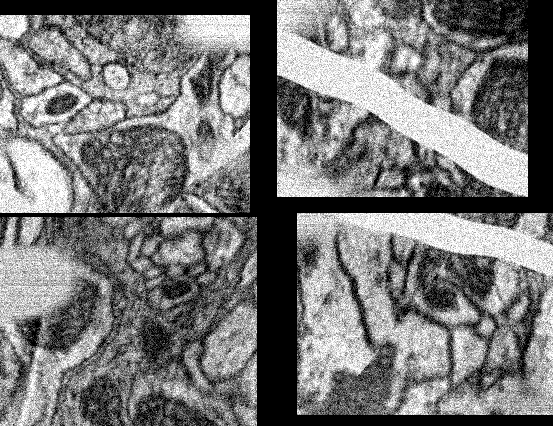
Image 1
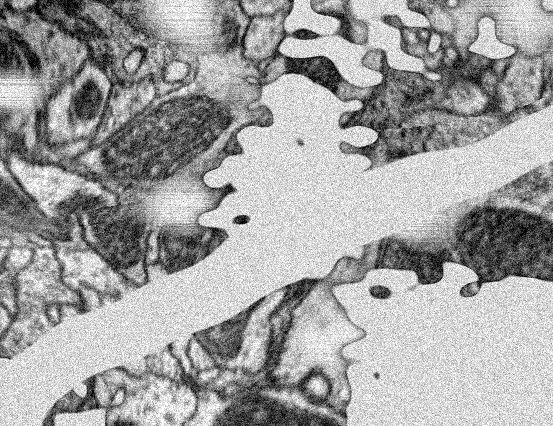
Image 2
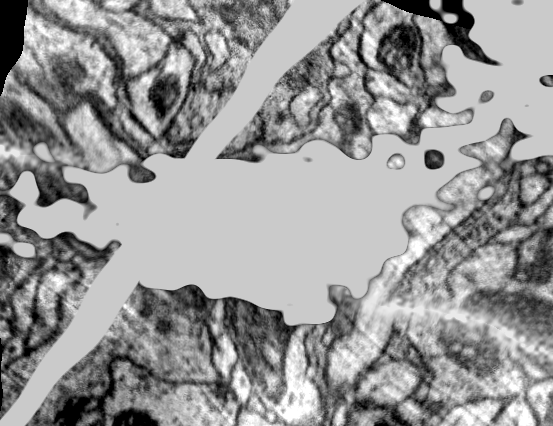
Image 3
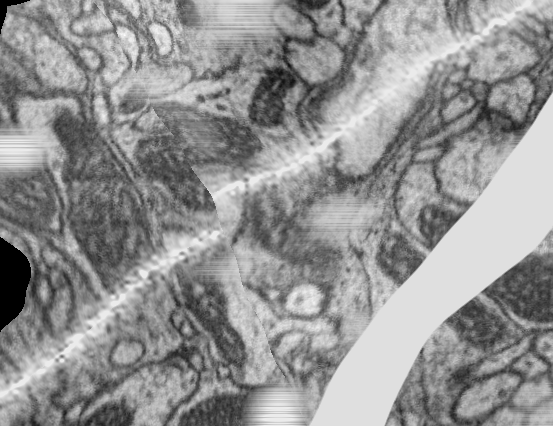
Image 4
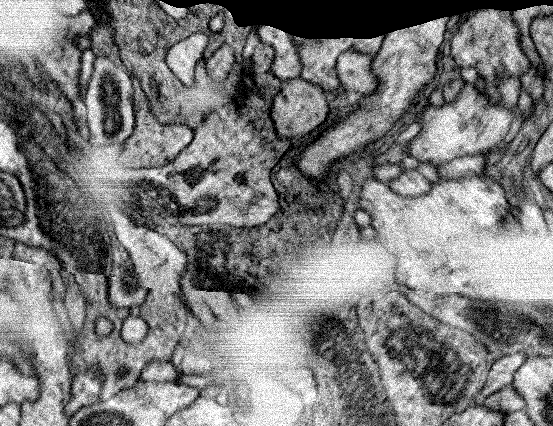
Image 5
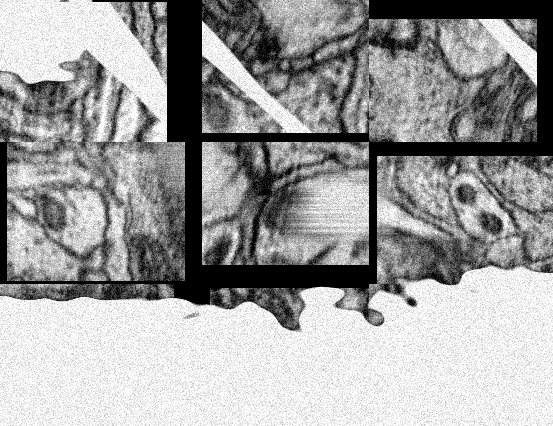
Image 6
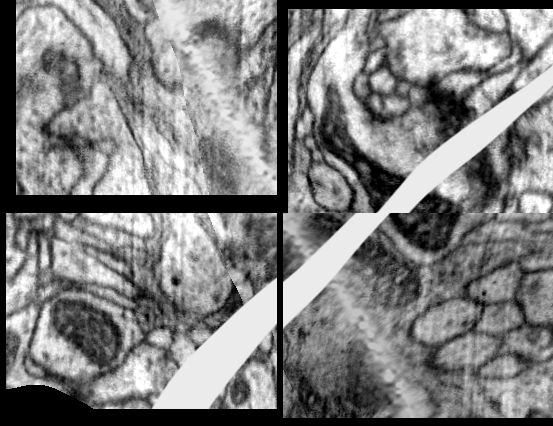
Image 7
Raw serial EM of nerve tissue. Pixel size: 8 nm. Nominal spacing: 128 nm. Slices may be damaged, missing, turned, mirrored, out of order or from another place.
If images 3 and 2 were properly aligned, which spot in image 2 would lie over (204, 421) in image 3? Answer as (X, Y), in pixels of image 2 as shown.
(171, 404)

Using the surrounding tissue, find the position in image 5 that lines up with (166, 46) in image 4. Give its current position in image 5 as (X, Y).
(156, 102)

